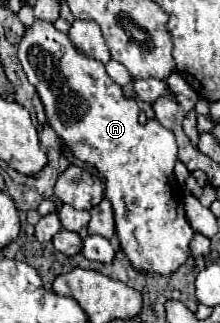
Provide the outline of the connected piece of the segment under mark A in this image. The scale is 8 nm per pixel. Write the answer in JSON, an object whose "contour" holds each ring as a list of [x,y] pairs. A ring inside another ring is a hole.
{"contour":[[[35,19],[35,23],[25,29],[25,35],[19,43],[19,61],[29,83],[35,85],[45,105],[45,113],[53,131],[65,143],[75,143],[71,145],[71,153],[77,159],[97,167],[99,173],[105,177],[105,197],[113,205],[117,237],[133,267],[161,275],[175,273],[187,261],[189,241],[195,233],[185,219],[183,191],[173,175],[173,165],[177,161],[175,135],[169,129],[161,127],[159,121],[147,121],[147,125],[139,125],[137,101],[123,97],[123,89],[109,79],[103,63],[79,53],[69,43],[67,33],[57,31],[53,23]]]}

